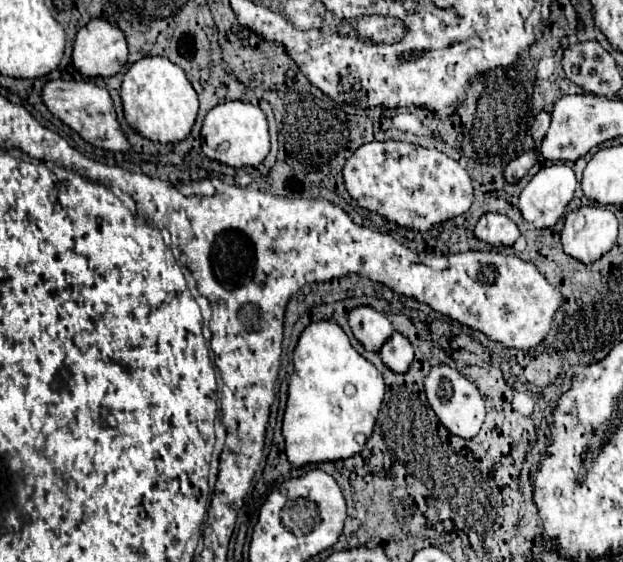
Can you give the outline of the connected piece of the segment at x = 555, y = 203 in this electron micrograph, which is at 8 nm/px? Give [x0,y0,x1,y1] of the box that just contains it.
[519,164,575,230]

